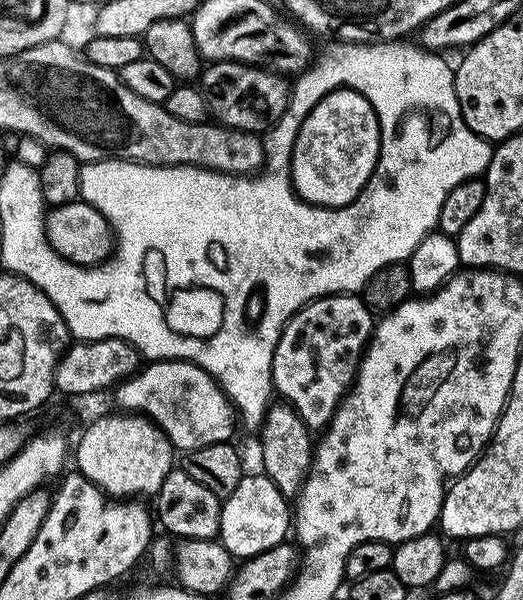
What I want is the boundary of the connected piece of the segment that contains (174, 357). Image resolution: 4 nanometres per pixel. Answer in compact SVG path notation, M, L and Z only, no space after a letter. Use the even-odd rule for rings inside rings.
M396 39L393 41L373 41L370 43L335 43L332 49L327 49L323 54L314 58L313 64L310 67L304 68L303 72L294 78L293 84L289 89L289 100L287 102L287 110L279 116L279 120L266 130L265 136L262 138L263 156L265 158L265 171L260 172L258 176L251 175L236 175L233 173L215 173L212 169L201 169L197 165L140 165L138 161L92 161L87 163L87 173L79 173L79 197L86 201L88 205L93 206L97 211L101 211L101 215L105 215L105 219L111 225L111 231L115 235L115 248L110 258L103 262L102 265L75 265L72 261L65 263L57 263L53 269L53 275L43 283L39 290L50 299L53 307L57 307L57 311L61 315L61 319L65 319L67 324L67 332L75 341L100 341L101 339L121 339L129 342L130 345L139 352L144 358L151 361L192 361L197 367L204 369L207 374L212 377L216 383L223 388L223 393L231 401L232 406L237 410L238 420L251 431L258 430L263 423L263 416L267 413L268 405L273 401L273 386L271 383L271 364L273 363L273 351L279 342L279 336L284 327L287 326L287 320L294 313L298 313L304 305L310 305L312 301L319 300L320 297L330 297L332 295L355 295L365 287L365 283L369 283L369 279L373 279L373 275L377 275L377 271L381 271L381 267L387 264L383 262L383 257L396 257L399 261L399 249L407 249L407 241L416 241L421 243L423 239L432 232L439 224L439 216L441 215L441 203L445 203L445 199L449 195L449 191L453 191L453 187L457 187L466 181L474 181L482 178L486 174L489 163L491 162L491 154L493 152L492 142L485 140L483 137L478 137L473 130L465 123L465 119L461 115L461 107L457 103L457 95L455 94L455 75L452 66L447 66L446 56L440 55L438 52L432 52L429 49L424 49L417 43L410 45L410 40ZM331 85L355 85L355 89L363 89L363 93L367 93L367 97L371 97L371 101L375 101L375 109L379 109L379 117L383 117L383 161L379 161L379 169L375 169L375 181L371 181L371 185L367 185L367 193L363 193L363 197L359 197L359 201L355 201L355 205L351 205L351 209L343 209L343 213L319 213L319 209L307 209L307 205L299 205L298 201L293 201L291 197L295 191L289 191L287 186L287 149L291 149L291 137L295 137L295 125L299 125L299 121L303 121L303 113L307 113L307 109L311 109L311 105L315 105L315 97L319 97L319 93L327 93L327 89L331 89Z

